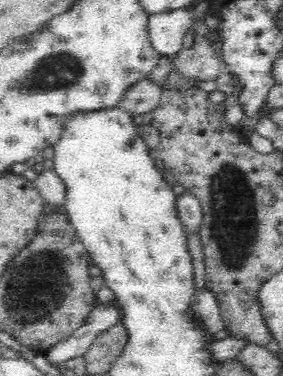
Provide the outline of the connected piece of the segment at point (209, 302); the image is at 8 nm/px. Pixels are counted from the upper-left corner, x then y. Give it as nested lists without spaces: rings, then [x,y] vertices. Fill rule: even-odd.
[[[205,284],[202,289],[196,291],[192,303],[194,315],[202,318],[202,322],[206,322],[210,334],[214,335],[225,329],[226,319],[225,315],[222,314],[222,305],[217,300],[217,294],[209,288],[209,284]]]

